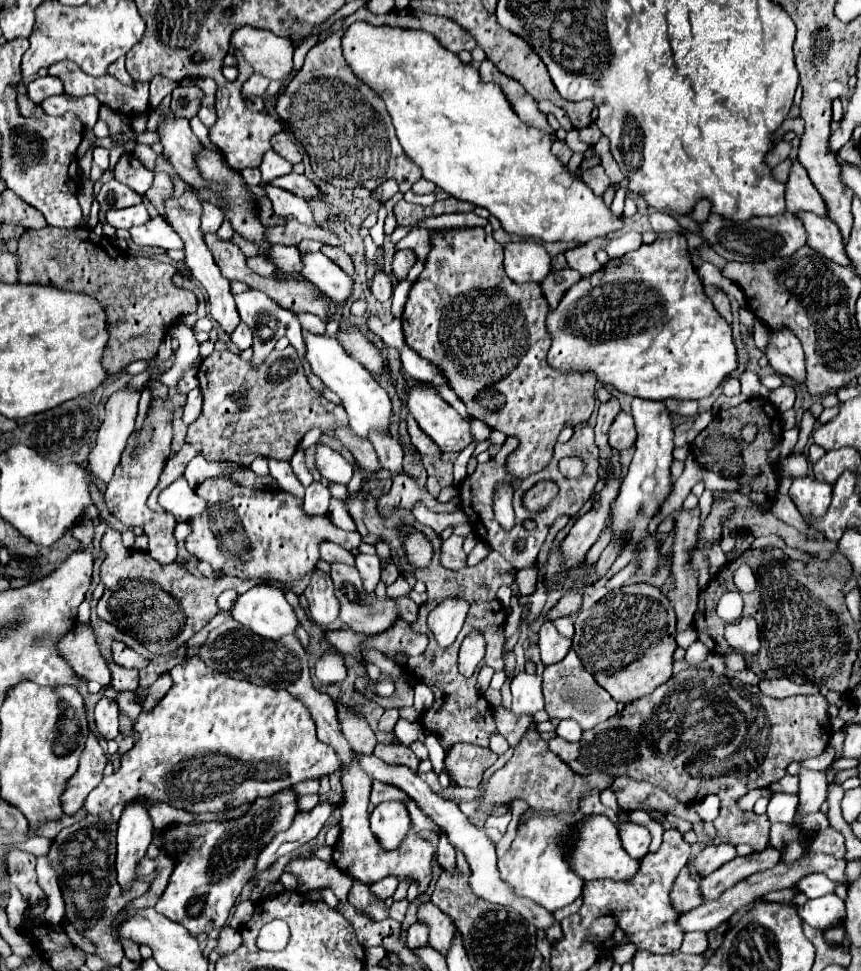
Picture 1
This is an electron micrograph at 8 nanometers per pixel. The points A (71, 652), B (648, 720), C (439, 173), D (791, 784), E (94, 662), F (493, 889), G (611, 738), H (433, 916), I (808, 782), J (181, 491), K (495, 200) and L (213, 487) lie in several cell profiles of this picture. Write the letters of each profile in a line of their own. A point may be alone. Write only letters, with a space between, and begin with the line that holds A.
A E
B G
C K
D
F
H
I
J
L

